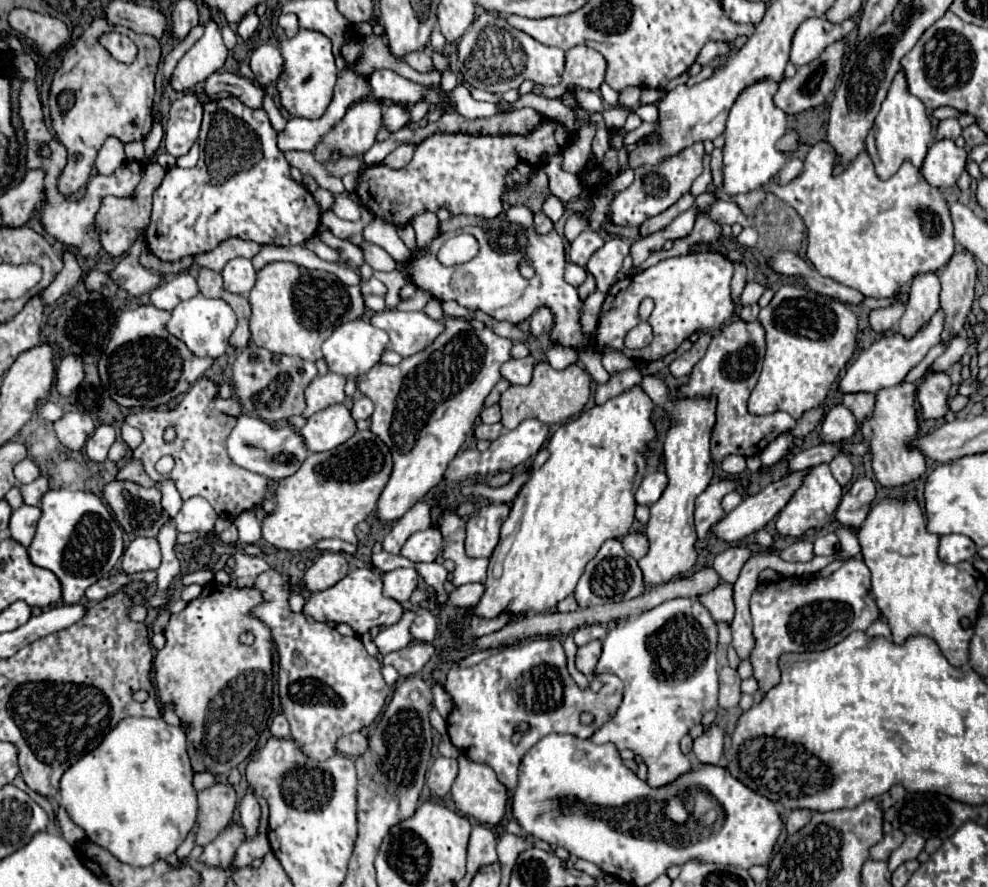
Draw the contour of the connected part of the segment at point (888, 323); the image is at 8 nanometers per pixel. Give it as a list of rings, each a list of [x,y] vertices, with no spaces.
[[[896,301],[890,307],[880,307],[880,309],[872,309],[870,311],[870,325],[874,331],[878,333],[890,333],[890,327],[894,327],[894,323],[900,321],[902,313],[904,313],[906,305]]]

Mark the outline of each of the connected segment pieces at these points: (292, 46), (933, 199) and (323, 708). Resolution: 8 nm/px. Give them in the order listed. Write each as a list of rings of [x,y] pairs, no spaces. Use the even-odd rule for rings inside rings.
[[[300,29],[292,39],[280,41],[280,51],[284,57],[284,71],[276,81],[280,105],[294,117],[306,119],[322,117],[332,101],[332,91],[338,75],[332,55],[332,43],[322,33]]]
[[[818,141],[812,145],[804,159],[804,169],[788,185],[778,189],[780,199],[796,209],[804,219],[808,229],[808,251],[806,257],[812,261],[814,269],[832,277],[834,281],[860,291],[866,297],[892,297],[896,289],[910,283],[916,273],[938,271],[944,267],[944,261],[954,253],[954,227],[946,201],[946,193],[938,187],[932,187],[910,161],[904,161],[902,167],[886,181],[878,179],[874,163],[864,149],[840,175],[834,175],[836,151],[828,141]]]
[[[270,569],[256,577],[254,587],[262,591],[264,601],[252,609],[252,615],[270,629],[280,657],[278,691],[292,739],[316,761],[332,757],[338,737],[370,727],[382,711],[390,687],[382,679],[380,663],[368,655],[356,635],[344,637],[326,623],[308,623],[302,613],[292,613],[288,605],[290,577],[286,573]]]

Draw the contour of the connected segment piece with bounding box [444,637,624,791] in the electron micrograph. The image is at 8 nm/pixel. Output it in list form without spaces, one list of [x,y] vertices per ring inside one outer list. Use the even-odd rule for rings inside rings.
[[[556,637],[528,639],[522,647],[504,647],[472,667],[456,667],[454,663],[448,671],[444,689],[454,701],[454,709],[446,721],[452,743],[460,745],[472,761],[488,765],[498,781],[510,791],[516,787],[520,757],[524,757],[540,737],[548,733],[576,733],[580,739],[592,737],[614,717],[624,693],[622,681],[610,673],[604,673],[602,691],[592,693],[590,687],[580,689],[566,669],[566,653]],[[584,711],[594,715],[594,723],[588,727],[578,721]],[[522,721],[530,723],[532,729],[518,745],[514,745],[510,737],[514,727]]]

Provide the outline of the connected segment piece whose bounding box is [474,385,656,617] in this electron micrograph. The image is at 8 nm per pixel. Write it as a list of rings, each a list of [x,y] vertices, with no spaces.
[[[634,385],[618,397],[608,399],[604,405],[584,411],[570,423],[556,429],[548,441],[548,461],[536,473],[532,473],[512,501],[510,515],[500,529],[500,543],[490,557],[486,593],[474,607],[476,615],[496,617],[504,611],[548,613],[558,601],[574,593],[580,573],[606,539],[622,539],[628,535],[634,523],[634,493],[648,471],[648,443],[656,437],[656,427],[650,421],[652,411],[652,399],[640,385]]]

